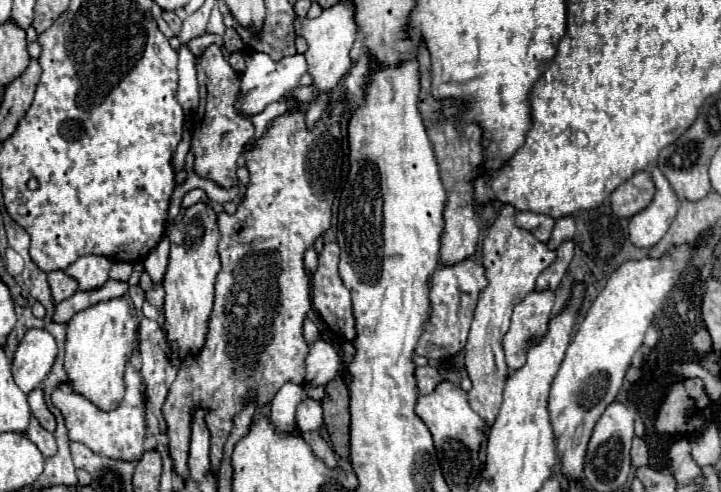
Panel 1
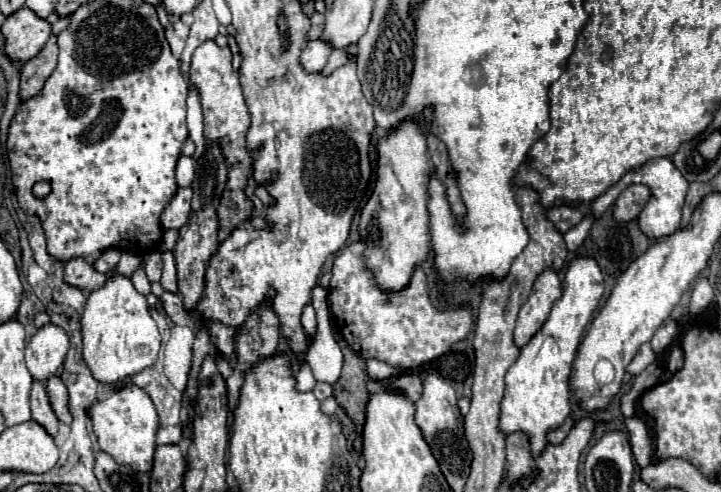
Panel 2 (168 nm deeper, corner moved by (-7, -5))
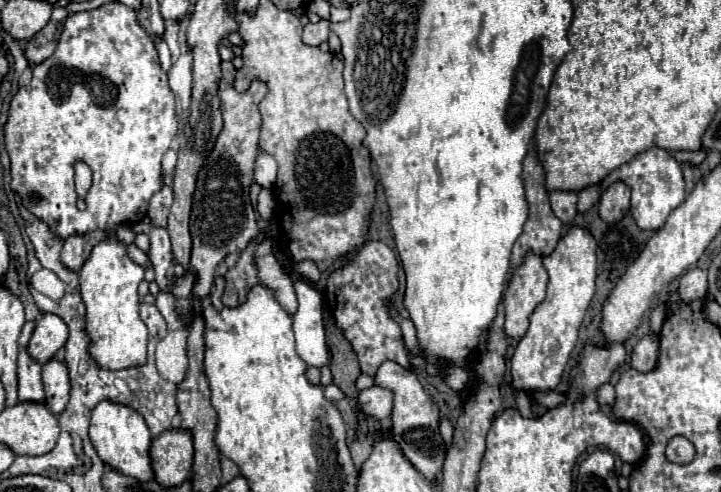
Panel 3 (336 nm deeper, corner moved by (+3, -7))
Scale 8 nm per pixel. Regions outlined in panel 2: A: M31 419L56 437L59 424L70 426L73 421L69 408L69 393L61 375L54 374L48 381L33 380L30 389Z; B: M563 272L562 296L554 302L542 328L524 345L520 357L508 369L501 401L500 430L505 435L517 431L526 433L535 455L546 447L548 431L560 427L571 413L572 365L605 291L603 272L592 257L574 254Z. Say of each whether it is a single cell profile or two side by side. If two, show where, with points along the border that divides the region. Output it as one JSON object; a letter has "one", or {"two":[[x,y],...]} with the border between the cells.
{"A":{"two":[[45,383],[49,403],[60,423]]},"B":"one"}

